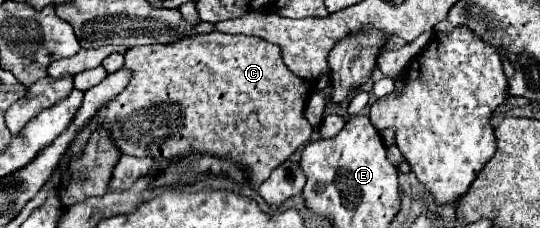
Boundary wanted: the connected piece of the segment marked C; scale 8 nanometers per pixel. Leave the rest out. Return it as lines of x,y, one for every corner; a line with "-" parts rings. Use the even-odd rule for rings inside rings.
210,31
172,45
132,47
126,53
124,67
132,71
132,81
124,93
100,109
92,123
78,133
70,145
70,151
78,153
88,141
88,135
104,123
110,127
118,149
126,155
152,157
158,165
162,165
178,155
196,151
210,153
242,165
250,177
250,183
260,187
270,177
272,169
286,161
300,145
308,143
312,135
312,125
304,117
304,107
314,83
288,71
280,55
280,47
268,43
266,39

